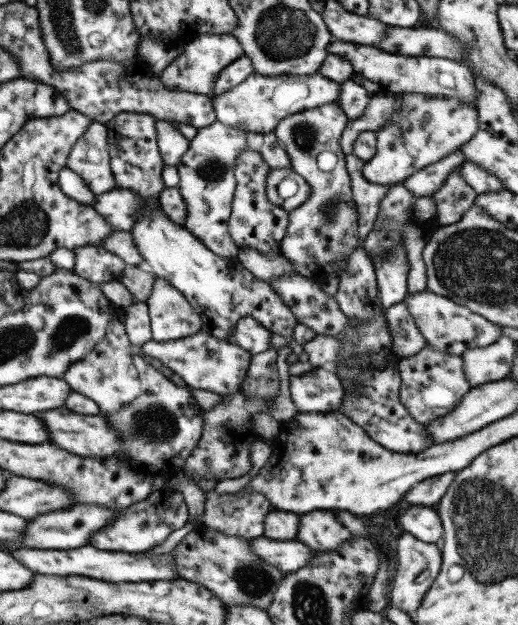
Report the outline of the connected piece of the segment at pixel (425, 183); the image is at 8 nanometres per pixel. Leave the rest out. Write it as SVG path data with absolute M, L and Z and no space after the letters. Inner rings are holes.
M460 149L445 156L443 159L424 167L419 171L414 171L407 179L400 184L415 198L432 193L443 183L449 172L463 163Z

